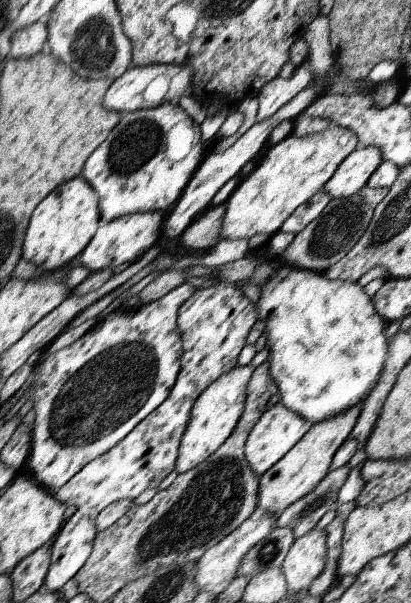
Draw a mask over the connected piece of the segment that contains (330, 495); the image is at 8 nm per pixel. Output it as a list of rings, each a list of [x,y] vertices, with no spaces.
[[[349,465],[331,470],[307,496],[299,498],[278,516],[277,527],[291,528],[294,539],[311,532],[323,515],[337,503],[338,492],[349,474]]]

